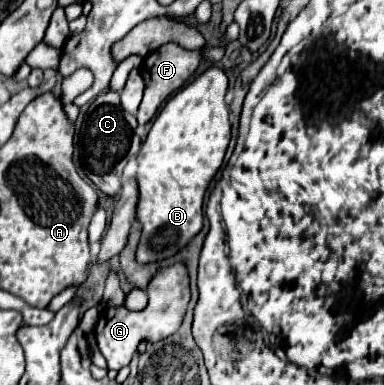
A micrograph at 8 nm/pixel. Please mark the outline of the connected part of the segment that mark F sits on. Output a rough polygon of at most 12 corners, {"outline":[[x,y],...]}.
{"outline":[[165,44],[143,60],[137,122],[195,74],[201,52]]}

